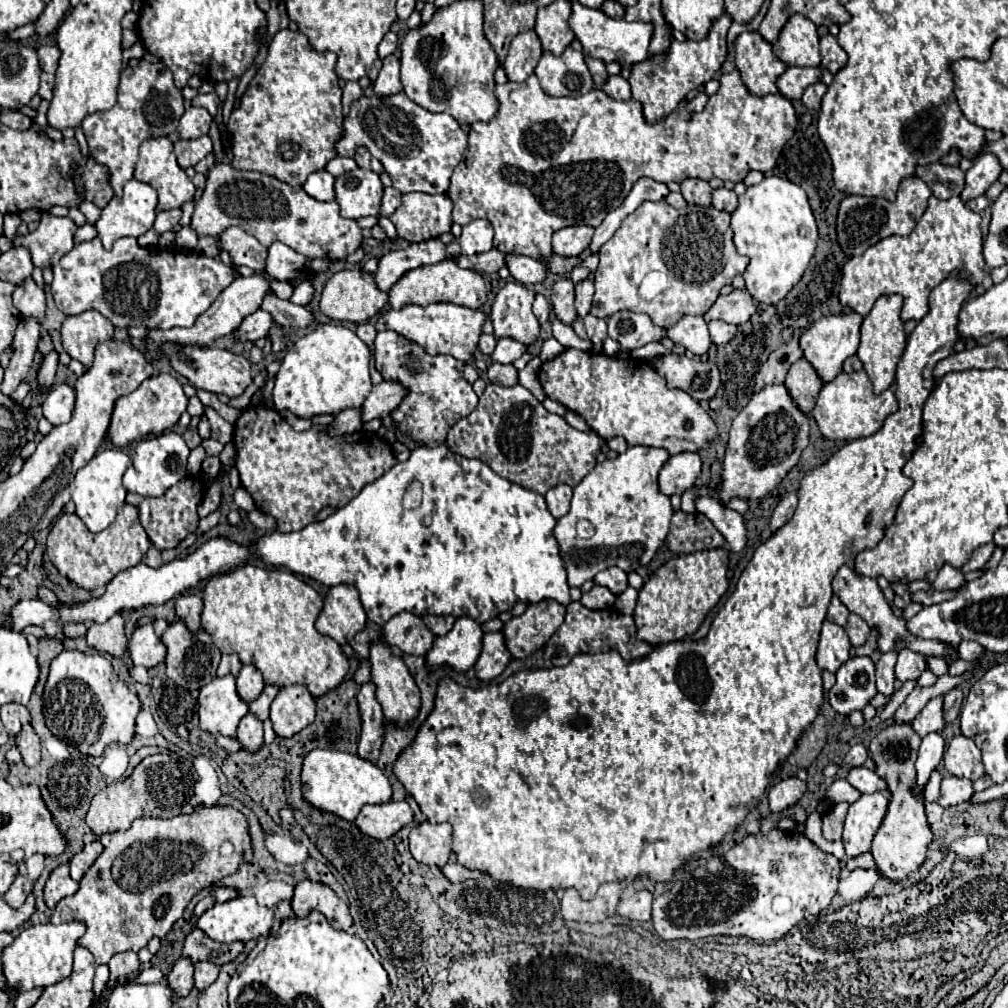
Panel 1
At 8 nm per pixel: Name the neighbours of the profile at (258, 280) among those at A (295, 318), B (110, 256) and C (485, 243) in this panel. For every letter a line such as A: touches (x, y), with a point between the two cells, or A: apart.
A: touches (263, 299)
B: touches (199, 316)
C: apart

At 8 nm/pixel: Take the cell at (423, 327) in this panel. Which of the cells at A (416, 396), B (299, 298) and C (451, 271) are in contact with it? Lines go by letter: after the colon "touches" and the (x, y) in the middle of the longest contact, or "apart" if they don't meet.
A: touches (422, 346)
B: apart
C: touches (432, 303)

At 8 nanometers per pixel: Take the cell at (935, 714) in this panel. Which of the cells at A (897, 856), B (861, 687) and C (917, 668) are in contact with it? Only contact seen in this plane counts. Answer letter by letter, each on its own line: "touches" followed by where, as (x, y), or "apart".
A: touches (915, 731)
B: apart
C: apart

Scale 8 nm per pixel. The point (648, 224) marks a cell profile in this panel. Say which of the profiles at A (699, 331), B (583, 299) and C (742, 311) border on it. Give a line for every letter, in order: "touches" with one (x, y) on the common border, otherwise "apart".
A: touches (683, 316)
B: touches (593, 296)
C: touches (711, 304)

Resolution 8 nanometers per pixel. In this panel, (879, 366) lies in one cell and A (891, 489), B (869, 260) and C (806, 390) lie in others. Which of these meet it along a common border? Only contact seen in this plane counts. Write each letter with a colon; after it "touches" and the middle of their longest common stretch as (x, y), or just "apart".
A: touches (900, 359)
B: touches (884, 295)
C: apart

